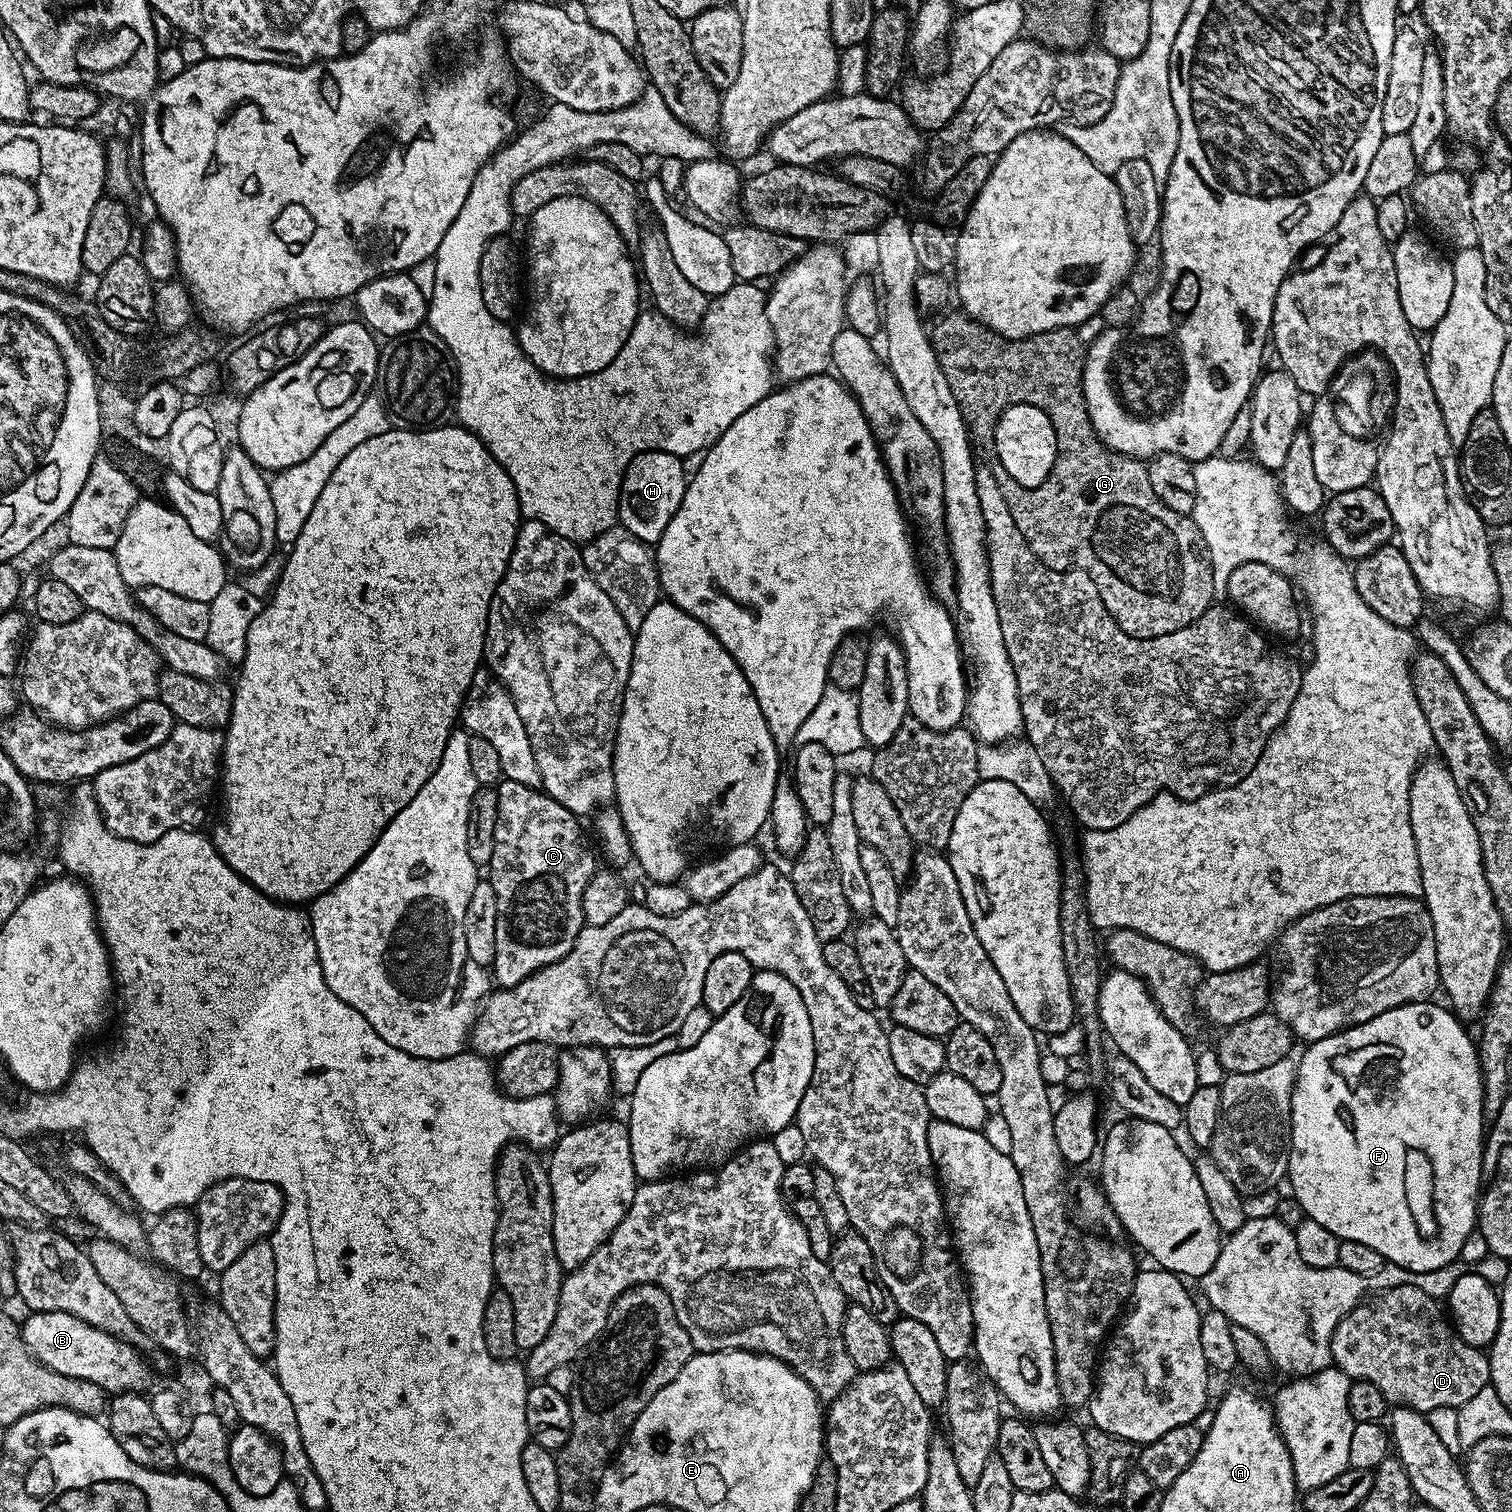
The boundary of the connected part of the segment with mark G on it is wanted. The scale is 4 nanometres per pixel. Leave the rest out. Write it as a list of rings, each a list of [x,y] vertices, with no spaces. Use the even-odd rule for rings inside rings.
[[[949,311],[940,329],[934,332],[932,349],[936,352],[938,366],[942,366],[942,374],[946,374],[946,382],[950,382],[950,390],[954,390],[964,419],[970,425],[971,435],[977,441],[991,441],[1001,414],[1012,404],[1040,407],[1057,431],[1057,460],[1052,473],[1040,486],[1024,488],[1003,470],[996,472],[996,480],[1014,514],[1014,522],[1018,522],[1032,553],[1047,568],[1085,572],[1098,586],[1102,602],[1116,619],[1116,624],[1137,640],[1152,640],[1193,624],[1204,611],[1213,607],[1216,596],[1204,540],[1191,515],[1170,510],[1170,506],[1154,494],[1148,466],[1143,459],[1113,452],[1100,441],[1084,397],[1086,345],[1079,340],[1077,329],[1055,328],[1011,340],[963,311],[955,311]]]

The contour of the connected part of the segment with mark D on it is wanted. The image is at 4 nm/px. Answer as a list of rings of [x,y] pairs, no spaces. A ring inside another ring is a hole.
[[[1417,1285],[1394,1286],[1383,1289],[1379,1294],[1369,1295],[1350,1310],[1333,1330],[1330,1342],[1332,1364],[1353,1380],[1365,1380],[1378,1386],[1389,1405],[1413,1408],[1425,1414],[1436,1407],[1460,1408],[1470,1402],[1478,1390],[1489,1387],[1492,1378],[1490,1362],[1481,1349],[1462,1340],[1445,1309],[1439,1306],[1436,1298],[1423,1293]]]

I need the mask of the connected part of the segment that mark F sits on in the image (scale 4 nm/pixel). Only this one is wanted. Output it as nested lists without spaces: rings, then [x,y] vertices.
[[[1431,999],[1419,1000],[1406,1006],[1398,1006],[1394,1010],[1386,1010],[1386,1014],[1378,1014],[1378,1018],[1370,1018],[1370,1022],[1362,1022],[1353,1028],[1346,1028],[1343,1032],[1335,1032],[1333,1036],[1327,1036],[1321,1040],[1313,1040],[1307,1045],[1304,1057],[1299,1057],[1296,1070],[1296,1089],[1292,1092],[1292,1149],[1288,1155],[1288,1175],[1287,1183],[1292,1183],[1291,1195],[1296,1197],[1296,1201],[1302,1206],[1305,1217],[1326,1226],[1330,1234],[1334,1234],[1340,1241],[1363,1242],[1365,1246],[1371,1246],[1373,1250],[1378,1250],[1382,1258],[1389,1264],[1397,1264],[1406,1270],[1422,1272],[1434,1271],[1439,1267],[1446,1267],[1447,1264],[1455,1264],[1461,1258],[1460,1251],[1464,1248],[1464,1243],[1468,1240],[1468,1235],[1473,1235],[1478,1224],[1478,1201],[1482,1195],[1482,1160],[1484,1154],[1484,1143],[1486,1137],[1486,1121],[1483,1114],[1483,1074],[1480,1072],[1480,1060],[1477,1052],[1477,1041],[1467,1036],[1468,1032],[1461,1019],[1455,1012],[1449,1010],[1443,1003],[1432,1004]]]

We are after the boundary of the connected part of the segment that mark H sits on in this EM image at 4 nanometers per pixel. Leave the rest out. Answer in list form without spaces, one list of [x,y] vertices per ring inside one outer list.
[[[640,452],[626,466],[620,487],[620,505],[616,511],[619,527],[634,534],[636,540],[655,546],[662,538],[670,518],[678,510],[688,488],[689,477],[684,476],[685,461],[673,452]]]

